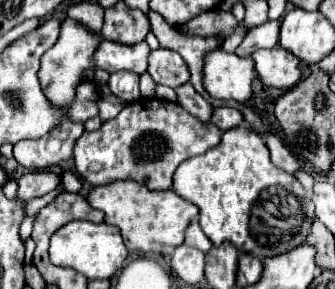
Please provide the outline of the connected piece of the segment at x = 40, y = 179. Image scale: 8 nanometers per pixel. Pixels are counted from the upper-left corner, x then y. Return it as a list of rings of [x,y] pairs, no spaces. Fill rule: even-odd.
[[[27,171],[19,179],[17,197],[21,201],[29,201],[33,197],[41,197],[41,195],[53,191],[57,185],[59,185],[59,177],[51,171]]]

